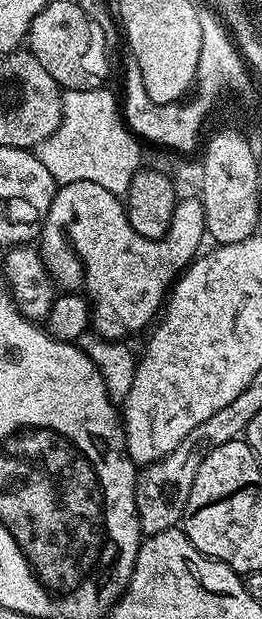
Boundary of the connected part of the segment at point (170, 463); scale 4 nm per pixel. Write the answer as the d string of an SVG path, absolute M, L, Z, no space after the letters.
M193 426L193 434L185 434L179 445L165 454L165 458L138 469L135 477L135 509L139 515L139 530L144 537L161 534L161 530L169 530L182 521L183 511L189 502L189 490L193 490L193 478L197 478L201 462L211 453L209 442L203 438L205 436L197 432L197 426Z

